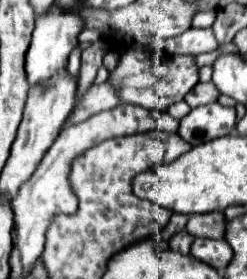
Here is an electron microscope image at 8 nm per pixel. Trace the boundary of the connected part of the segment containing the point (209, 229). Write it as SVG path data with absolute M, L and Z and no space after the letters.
M222 211L208 213L208 215L190 215L190 221L186 229L194 237L206 237L206 239L222 239L226 229L226 217Z

